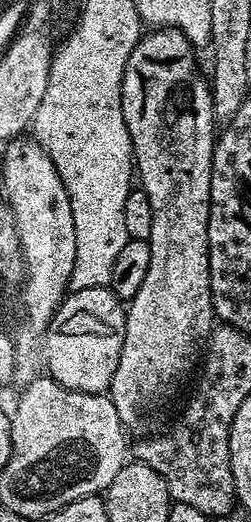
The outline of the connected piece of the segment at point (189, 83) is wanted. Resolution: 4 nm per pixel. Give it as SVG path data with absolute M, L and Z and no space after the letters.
M158 27L142 34L140 41L131 49L131 57L127 57L127 69L123 73L123 85L121 86L121 108L123 109L123 121L127 125L127 133L133 142L133 161L135 175L139 180L140 190L147 193L147 201L151 201L151 237L149 248L151 249L151 265L147 265L147 277L143 277L143 285L139 285L139 293L128 300L125 307L125 336L123 337L123 353L119 353L119 365L115 369L115 377L111 381L107 392L109 400L115 405L115 413L119 413L119 421L126 428L133 429L148 417L149 411L157 407L157 403L164 401L168 395L177 391L177 386L189 375L189 370L198 366L203 352L213 334L215 316L213 313L213 298L211 297L211 273L209 272L209 242L207 241L207 225L209 224L209 198L211 197L211 169L213 168L213 148L215 146L215 120L211 109L211 93L209 83L197 76L197 59L193 44L179 33L179 29L170 27Z

